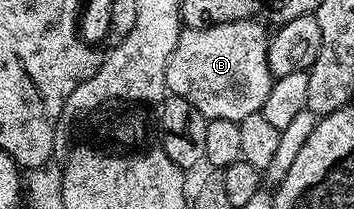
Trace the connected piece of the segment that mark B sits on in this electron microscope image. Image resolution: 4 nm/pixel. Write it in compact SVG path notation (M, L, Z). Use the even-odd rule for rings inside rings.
M256 18L224 20L222 24L206 24L203 28L182 27L179 42L175 42L171 58L167 58L166 89L172 95L191 102L191 106L195 106L195 110L199 110L208 121L227 118L239 122L247 118L247 114L261 111L275 79L267 66L270 35L270 29Z

